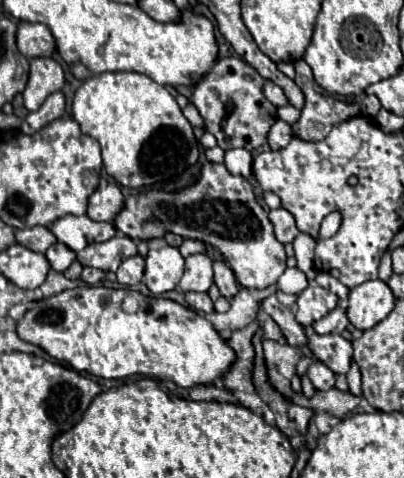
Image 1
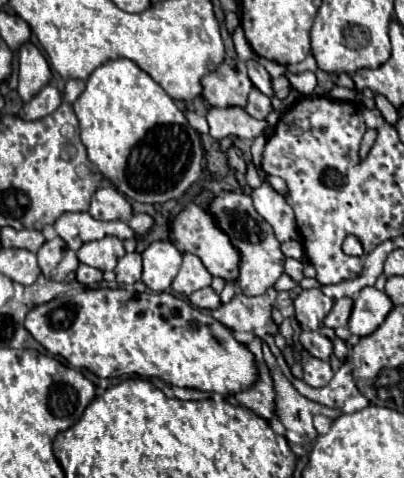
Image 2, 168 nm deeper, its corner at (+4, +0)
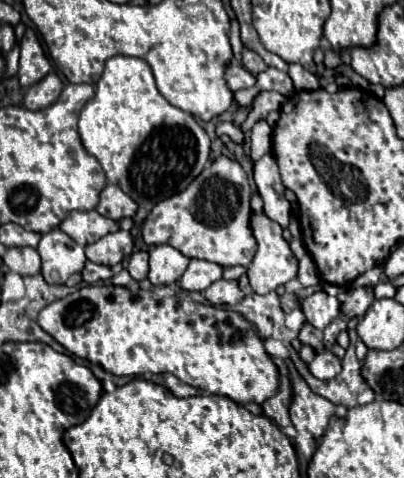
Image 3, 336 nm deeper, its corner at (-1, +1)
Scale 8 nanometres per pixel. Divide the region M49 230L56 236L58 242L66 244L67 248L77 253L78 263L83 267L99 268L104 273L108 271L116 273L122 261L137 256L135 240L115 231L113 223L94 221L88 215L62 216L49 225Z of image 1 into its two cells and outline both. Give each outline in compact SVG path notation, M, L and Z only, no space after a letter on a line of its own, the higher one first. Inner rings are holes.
M88 215L62 216L49 225L49 230L58 242L66 244L75 253L88 244L106 242L117 234L113 223L94 221Z
M117 232L114 237L106 242L86 245L77 252L78 263L83 267L99 268L104 273L116 273L122 261L131 256L137 256L136 241Z

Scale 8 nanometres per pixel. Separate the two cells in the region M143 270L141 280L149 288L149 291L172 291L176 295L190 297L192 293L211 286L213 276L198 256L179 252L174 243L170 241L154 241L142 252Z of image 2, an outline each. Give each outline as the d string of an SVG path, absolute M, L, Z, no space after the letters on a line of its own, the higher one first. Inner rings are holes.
M154 241L142 252L143 270L141 280L149 291L165 292L171 290L172 281L176 278L182 265L183 255L170 241Z
M184 254L182 265L176 278L172 281L171 291L176 295L190 297L192 293L211 286L213 276L198 256L194 254Z

